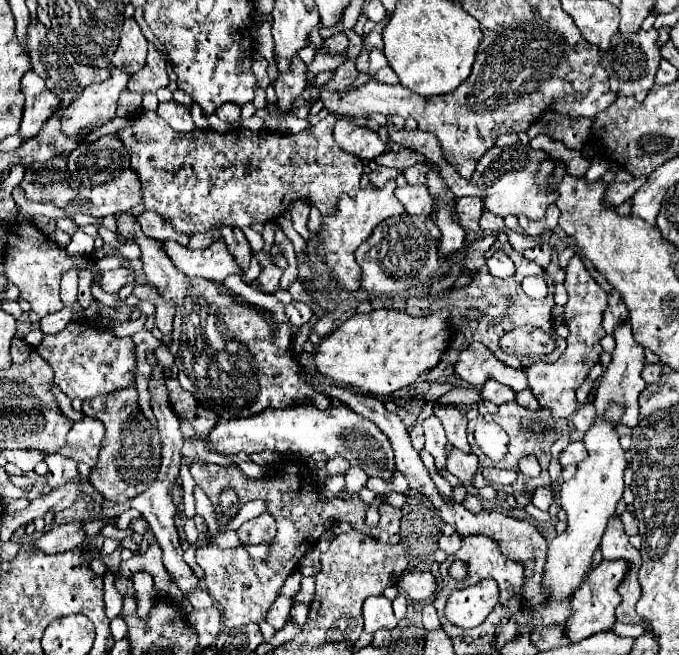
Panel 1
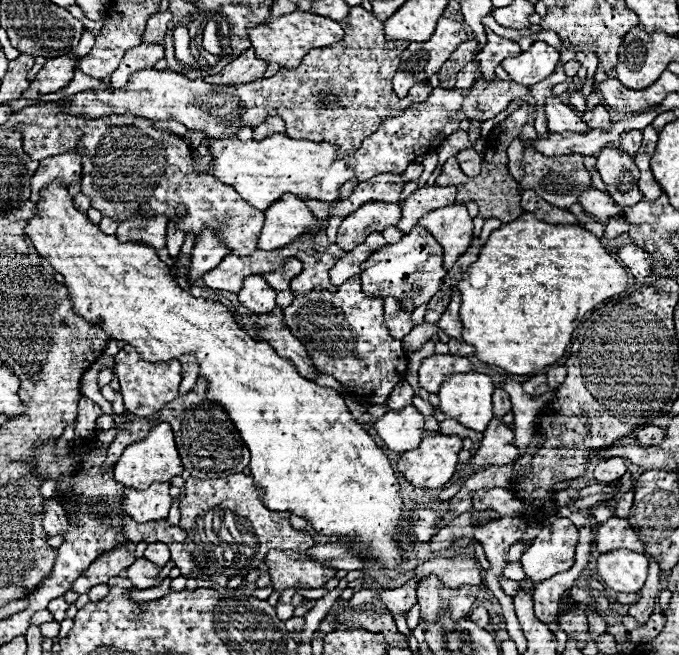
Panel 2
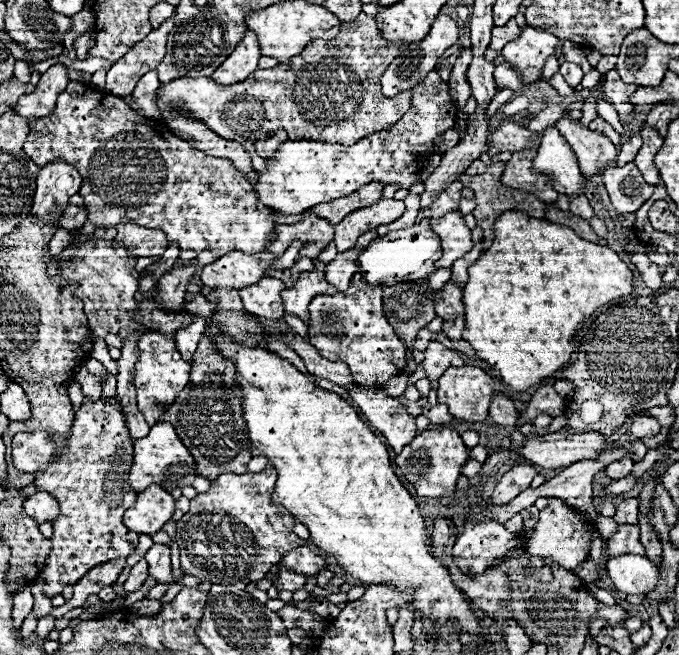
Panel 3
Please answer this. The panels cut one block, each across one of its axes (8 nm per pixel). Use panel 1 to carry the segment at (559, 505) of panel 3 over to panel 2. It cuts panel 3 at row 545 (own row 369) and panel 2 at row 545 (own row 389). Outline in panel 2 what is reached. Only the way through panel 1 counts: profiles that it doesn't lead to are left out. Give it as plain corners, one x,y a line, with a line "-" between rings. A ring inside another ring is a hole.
556,520
544,526
536,540
522,554
522,568
526,578
540,584
574,564
578,544
578,528
570,520

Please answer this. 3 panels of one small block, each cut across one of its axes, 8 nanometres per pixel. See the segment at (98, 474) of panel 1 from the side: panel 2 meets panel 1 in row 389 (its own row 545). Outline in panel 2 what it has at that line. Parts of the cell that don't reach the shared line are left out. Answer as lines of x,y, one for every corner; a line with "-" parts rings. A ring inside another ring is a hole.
128,542
124,546
118,546
112,552
102,554
100,558
96,558
96,562
92,562
92,566
72,584
72,590
78,594
88,594
88,590
96,584
106,584
110,578
120,576
136,558
136,544

